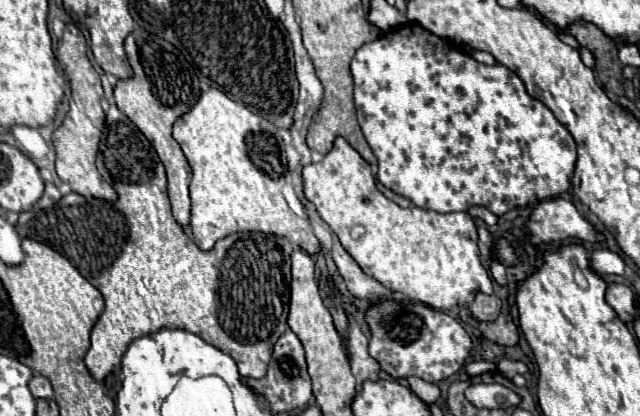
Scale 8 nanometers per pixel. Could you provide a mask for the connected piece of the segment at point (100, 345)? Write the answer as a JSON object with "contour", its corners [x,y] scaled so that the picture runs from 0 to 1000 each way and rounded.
{"contour":[[[172,250],[166,269],[166,313],[163,337],[156,341],[150,404],[159,428],[184,462],[184,490],[156,481],[141,486],[131,471],[109,462],[106,476],[97,476],[84,500],[38,510],[25,534],[25,553],[34,572],[50,572],[94,606],[163,712],[166,740],[144,788],[144,832],[131,861],[141,899],[153,918],[159,918],[169,899],[184,899],[191,851],[203,822],[259,784],[303,798],[325,827],[359,851],[381,909],[416,904],[425,837],[438,803],[450,788],[447,760],[453,726],[453,577],[409,558],[378,558],[359,563],[341,577],[338,591],[325,606],[316,606],[288,563],[284,543],[266,510],[259,418],[244,361],[228,337],[228,327],[184,264],[181,250]]]}

